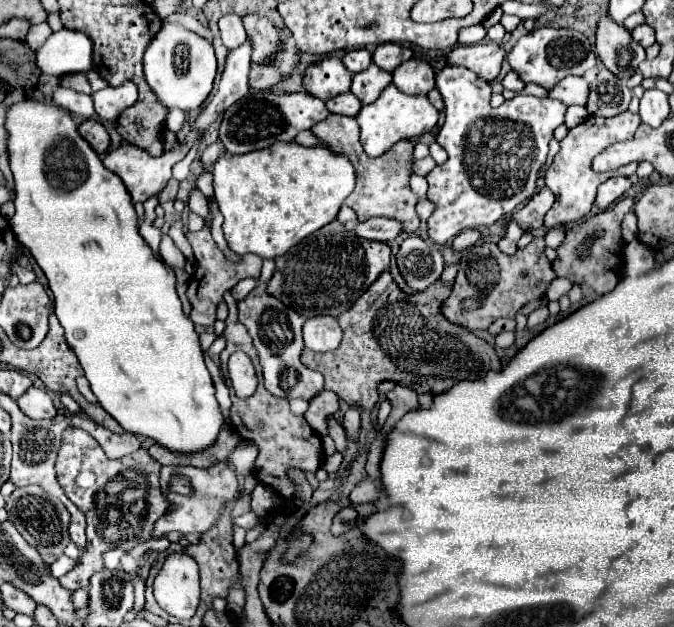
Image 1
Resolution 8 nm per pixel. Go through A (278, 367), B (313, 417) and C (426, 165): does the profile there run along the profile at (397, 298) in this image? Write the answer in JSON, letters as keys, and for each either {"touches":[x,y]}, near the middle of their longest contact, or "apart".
{"A":{"touches":[312,369]},"B":{"touches":[333,392]},"C":"apart"}

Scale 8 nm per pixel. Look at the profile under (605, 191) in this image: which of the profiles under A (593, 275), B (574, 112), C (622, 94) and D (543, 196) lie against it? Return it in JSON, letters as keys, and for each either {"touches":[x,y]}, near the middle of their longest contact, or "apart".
{"A":{"touches":[613,203]},"B":"apart","C":"apart","D":"apart"}

